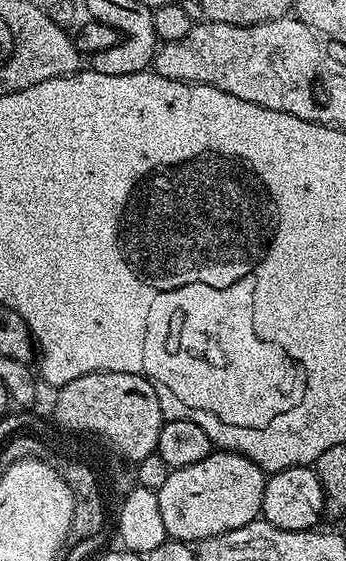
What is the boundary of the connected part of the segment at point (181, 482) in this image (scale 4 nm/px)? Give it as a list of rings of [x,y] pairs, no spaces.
[[[214,450],[195,466],[174,468],[156,493],[165,535],[170,540],[198,542],[224,531],[236,530],[261,516],[267,473],[238,452]]]

